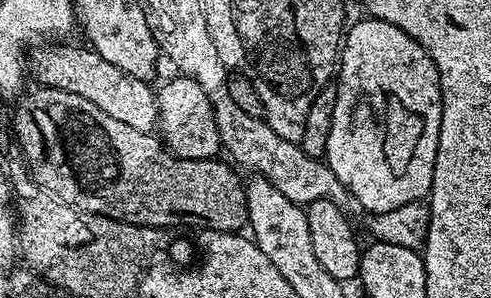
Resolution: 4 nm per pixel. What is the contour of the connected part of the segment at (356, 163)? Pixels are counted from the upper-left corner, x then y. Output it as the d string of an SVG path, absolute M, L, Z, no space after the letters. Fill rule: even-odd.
M376 17L362 19L355 26L346 30L341 42L341 56L337 62L337 84L335 85L335 106L333 107L333 123L329 127L329 143L325 160L327 166L337 175L337 179L346 185L347 190L355 196L360 206L368 209L368 214L393 211L397 207L405 207L414 201L423 201L430 194L433 183L433 171L437 159L437 147L441 135L441 111L443 100L441 99L441 87L439 86L439 72L433 63L433 59L427 54L421 43L414 41L401 27L393 23L378 21Z

